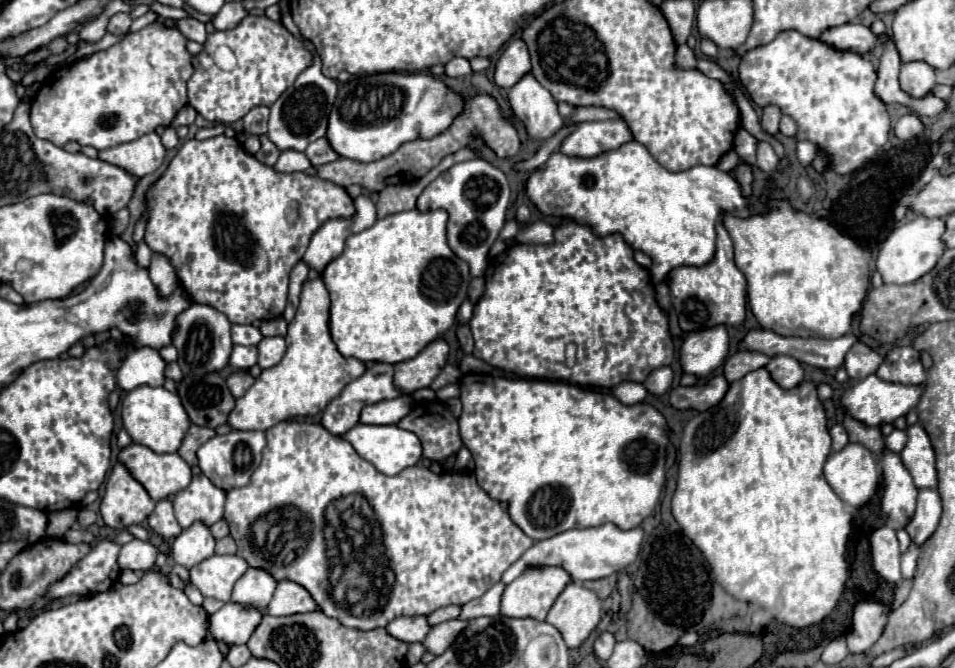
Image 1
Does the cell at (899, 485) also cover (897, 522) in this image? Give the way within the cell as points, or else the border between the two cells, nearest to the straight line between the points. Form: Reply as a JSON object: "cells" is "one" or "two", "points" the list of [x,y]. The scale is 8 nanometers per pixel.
{"cells":"one","points":[[895,504]]}

